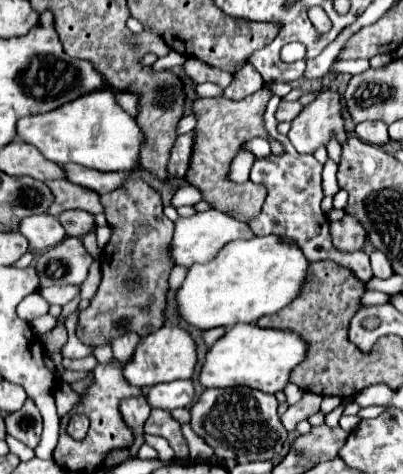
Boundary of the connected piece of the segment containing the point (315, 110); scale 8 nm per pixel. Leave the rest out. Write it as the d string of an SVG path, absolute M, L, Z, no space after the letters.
M332 90L318 94L290 124L288 138L300 154L314 154L316 148L326 146L330 138L336 138L340 144L346 142L340 94Z

